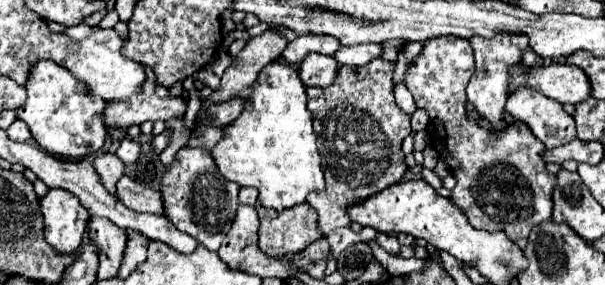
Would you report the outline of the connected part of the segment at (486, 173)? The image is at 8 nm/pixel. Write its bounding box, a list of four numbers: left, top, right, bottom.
[404,38,554,242]

